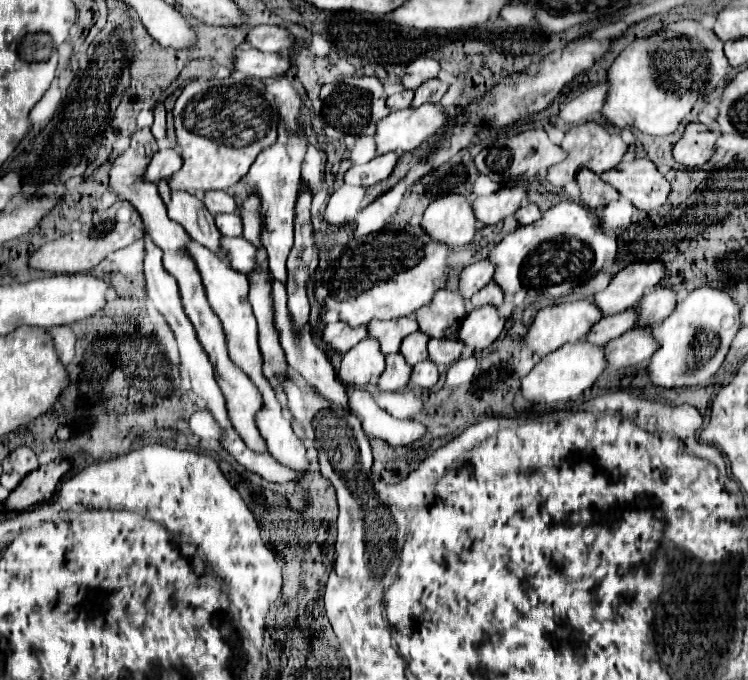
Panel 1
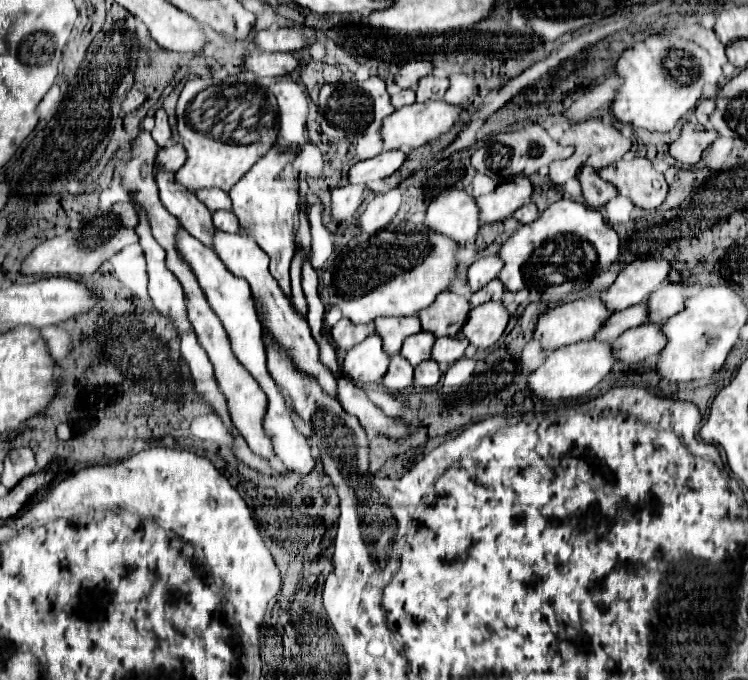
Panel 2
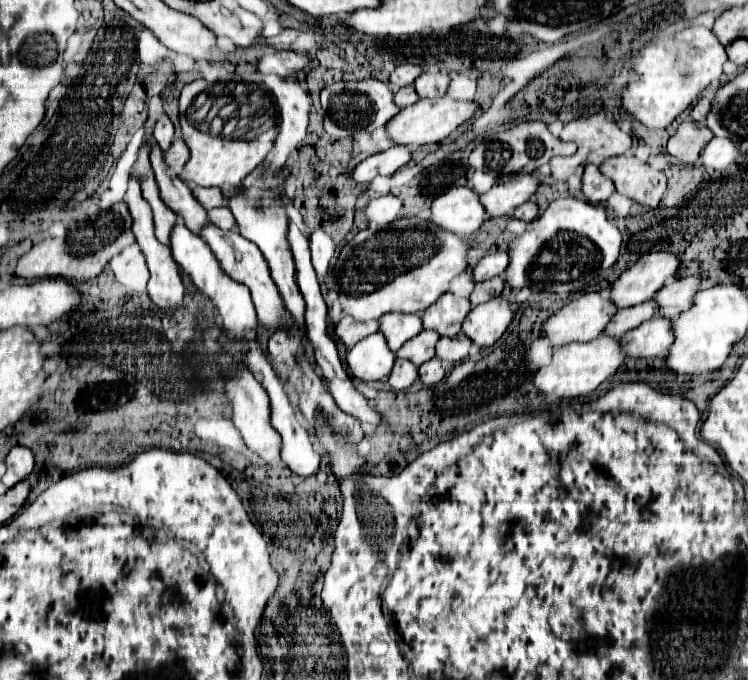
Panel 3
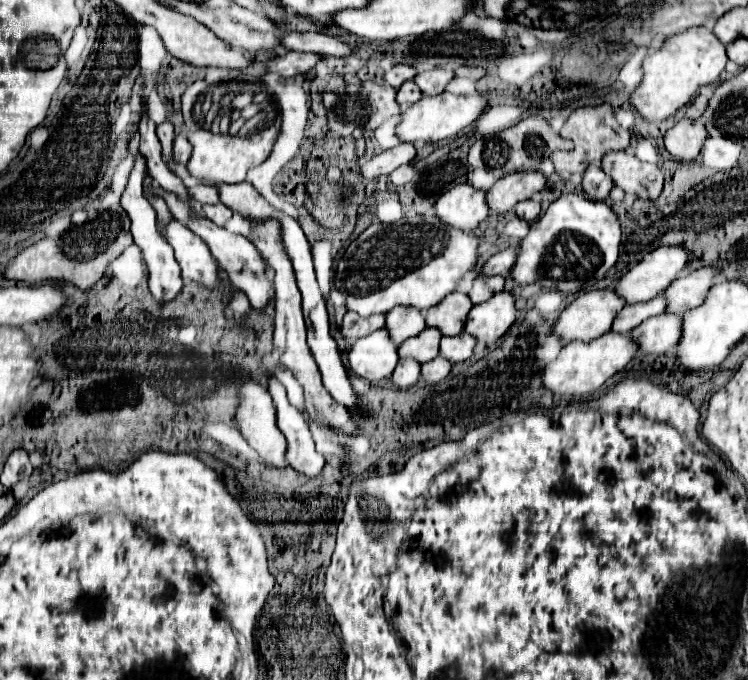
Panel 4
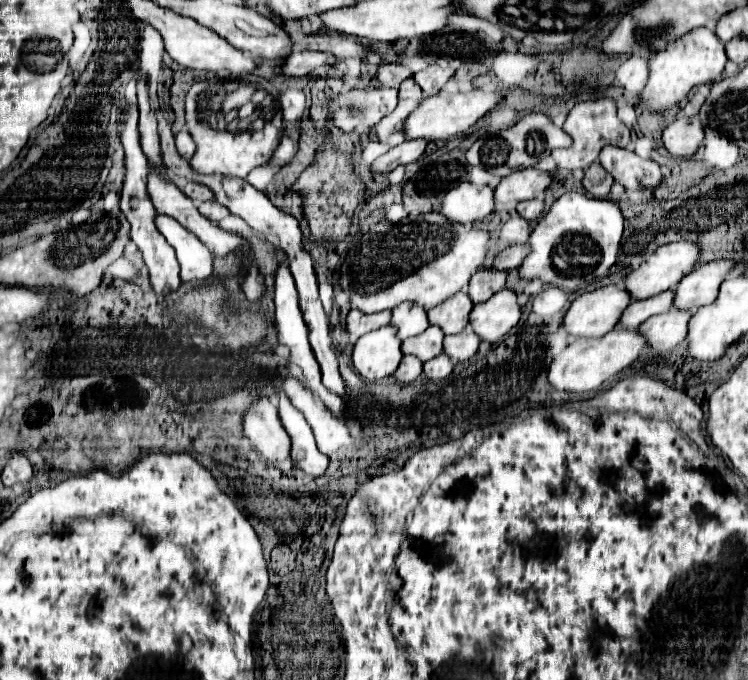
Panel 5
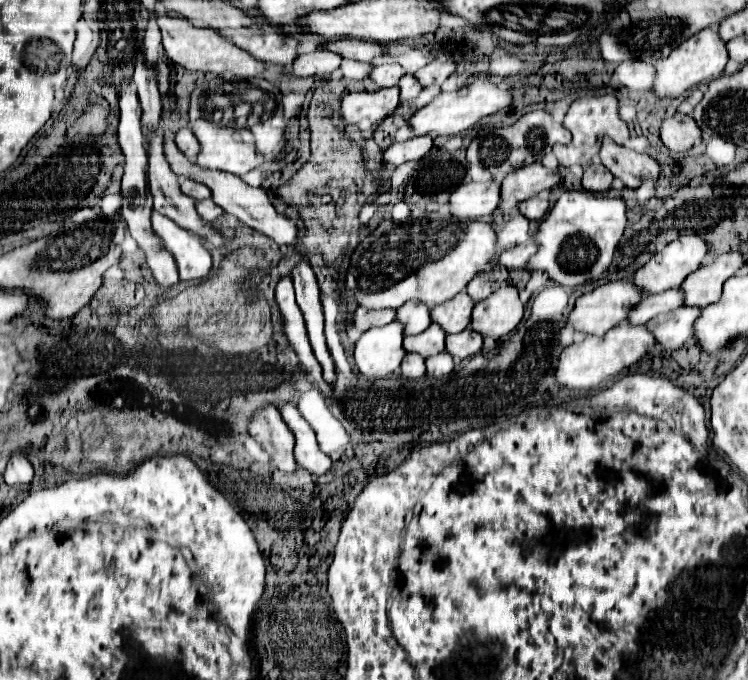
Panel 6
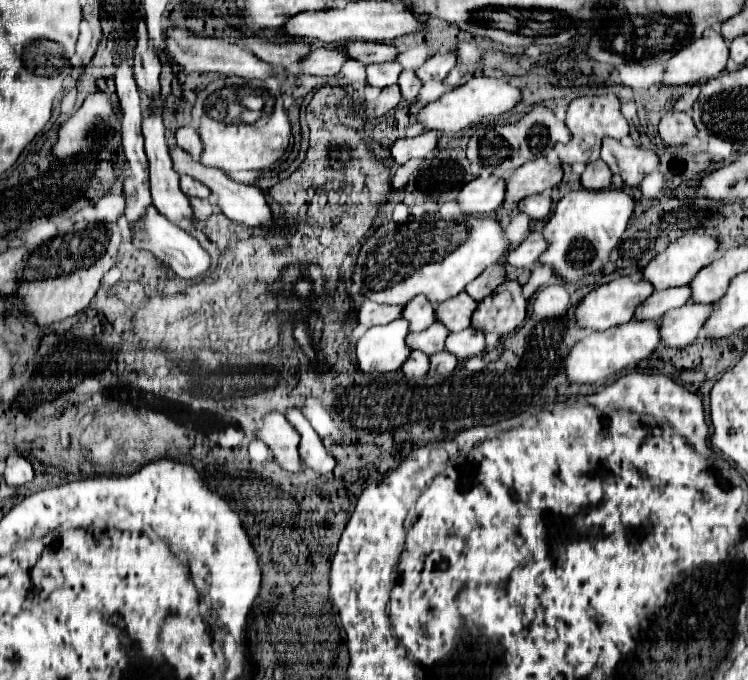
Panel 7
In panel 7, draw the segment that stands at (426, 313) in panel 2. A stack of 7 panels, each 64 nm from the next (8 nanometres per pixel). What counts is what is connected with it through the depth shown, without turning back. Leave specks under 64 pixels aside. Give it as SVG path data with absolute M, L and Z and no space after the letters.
M460 292L452 300L444 300L436 306L436 320L442 322L450 332L460 332L470 326L472 312L476 310L476 300L472 300L466 292Z

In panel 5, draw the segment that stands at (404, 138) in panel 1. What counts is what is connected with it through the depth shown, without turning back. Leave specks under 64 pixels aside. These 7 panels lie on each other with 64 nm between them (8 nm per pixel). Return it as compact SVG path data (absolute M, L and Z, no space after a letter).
M472 90L466 94L448 94L448 92L438 92L436 96L424 98L420 106L410 112L410 116L404 122L404 134L408 140L444 140L456 134L466 132L472 124L476 124L484 114L488 114L498 102L500 102L498 92L484 92L484 90Z

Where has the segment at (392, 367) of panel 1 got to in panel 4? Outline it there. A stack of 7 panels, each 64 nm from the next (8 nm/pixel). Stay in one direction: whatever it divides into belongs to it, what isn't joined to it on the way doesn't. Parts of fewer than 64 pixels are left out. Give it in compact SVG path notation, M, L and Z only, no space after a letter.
M402 358L392 374L392 384L394 388L410 388L418 382L418 376L420 376L420 364L416 364L416 360Z

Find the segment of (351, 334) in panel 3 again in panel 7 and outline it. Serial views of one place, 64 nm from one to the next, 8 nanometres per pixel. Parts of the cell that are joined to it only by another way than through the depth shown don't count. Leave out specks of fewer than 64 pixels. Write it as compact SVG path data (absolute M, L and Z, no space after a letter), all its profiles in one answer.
M366 300L358 310L358 322L366 328L388 324L400 318L400 312L402 312L402 306L382 306L382 304L372 304L370 300Z

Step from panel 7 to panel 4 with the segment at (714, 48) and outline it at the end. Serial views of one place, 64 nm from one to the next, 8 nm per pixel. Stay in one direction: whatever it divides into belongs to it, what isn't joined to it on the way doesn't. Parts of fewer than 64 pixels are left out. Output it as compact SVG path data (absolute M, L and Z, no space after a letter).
M688 28L686 32L670 36L658 50L648 52L642 62L644 78L640 86L630 94L628 102L640 112L644 120L660 124L666 118L674 116L680 108L690 104L694 96L698 96L702 86L720 82L726 60L728 58L724 44L720 44L720 40L716 40L716 36L708 28Z

